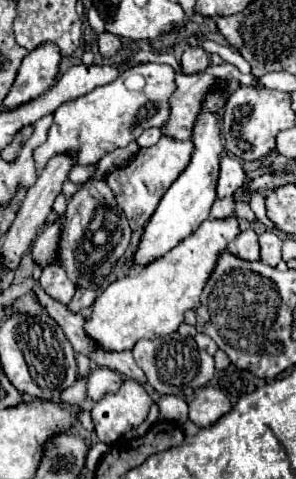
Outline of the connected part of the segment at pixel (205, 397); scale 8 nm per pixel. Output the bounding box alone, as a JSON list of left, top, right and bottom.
[189,387,231,427]

